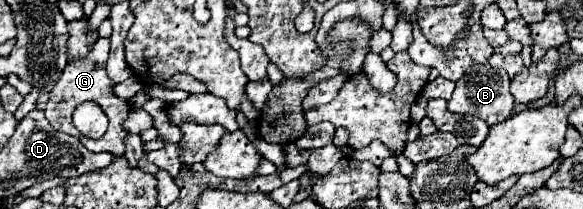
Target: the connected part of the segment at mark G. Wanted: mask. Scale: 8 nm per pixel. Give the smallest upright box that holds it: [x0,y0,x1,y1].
[44,38,132,156]

